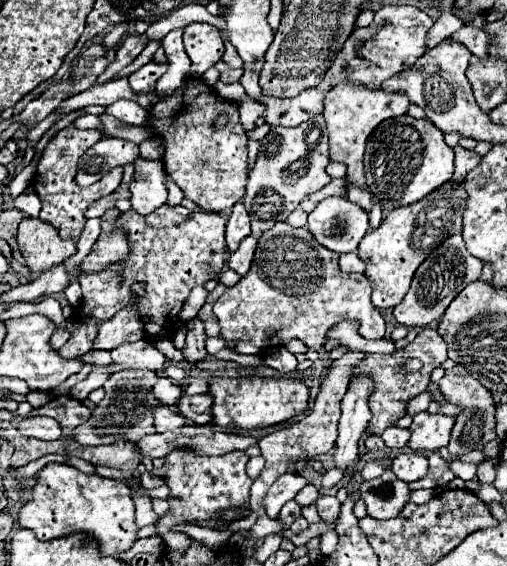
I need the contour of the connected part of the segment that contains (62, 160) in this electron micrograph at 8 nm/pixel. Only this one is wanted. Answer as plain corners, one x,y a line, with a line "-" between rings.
68,126
64,130
60,130
46,146
40,162
38,162
38,172
34,178
34,190
42,200
42,210
40,210
40,218
54,224
60,234
64,234
66,238
78,240
84,224
86,224
86,210
92,202
96,202
98,198
108,196
118,188
123,177
123,168
116,167
112,169
100,182
96,182
90,188
78,188
76,182
72,180
72,132
76,132
74,126

